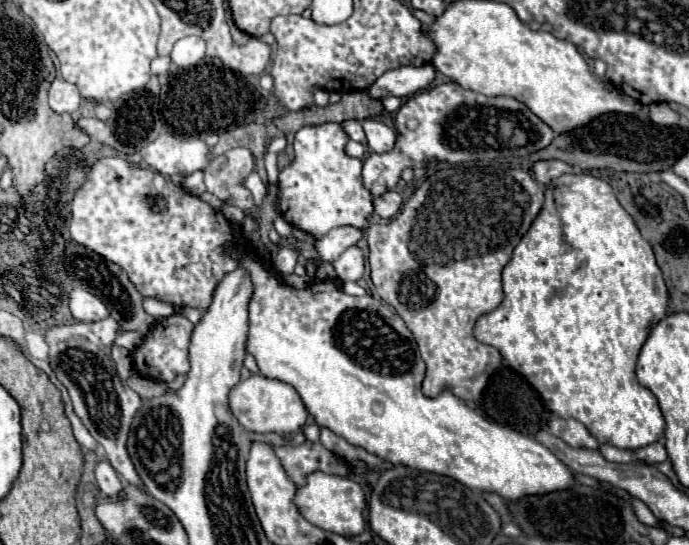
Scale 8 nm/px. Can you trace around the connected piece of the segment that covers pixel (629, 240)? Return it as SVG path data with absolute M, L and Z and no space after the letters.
M565 174L565 176L551 182L551 186L545 192L545 208L539 212L535 222L531 224L529 232L523 236L519 246L513 250L511 262L503 268L503 292L505 292L503 302L493 312L483 314L477 320L475 338L483 344L495 346L501 352L503 362L529 380L529 384L539 392L539 396L545 400L547 408L553 414L557 414L561 418L579 420L597 436L597 440L601 444L613 444L615 448L621 448L621 450L637 450L637 448L643 448L643 446L653 444L663 438L665 420L659 410L657 398L653 396L651 390L641 388L641 384L637 382L635 364L637 364L637 356L639 356L645 340L649 338L653 324L661 322L667 314L667 288L665 288L665 280L661 276L661 270L655 262L651 244L641 236L641 232L637 232L633 218L619 204L611 186L605 180L591 176L591 174Z

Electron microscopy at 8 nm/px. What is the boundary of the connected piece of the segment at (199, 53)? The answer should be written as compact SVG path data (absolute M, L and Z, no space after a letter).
M187 36L181 38L171 52L171 60L173 64L181 66L181 68L189 68L195 66L201 58L205 56L205 42L199 36Z

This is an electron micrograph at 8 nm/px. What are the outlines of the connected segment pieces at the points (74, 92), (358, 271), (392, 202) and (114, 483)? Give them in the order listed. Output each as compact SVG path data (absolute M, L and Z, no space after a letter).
M57 78L49 88L49 106L59 114L73 114L81 106L81 94L73 84L65 82L63 78Z
M351 246L333 262L333 268L337 272L337 278L347 282L347 280L363 278L363 264L365 264L365 258L361 248Z
M385 192L375 200L375 214L381 218L393 218L401 208L401 194L399 192Z
M99 460L95 464L95 478L97 478L101 494L105 494L105 496L115 496L123 488L117 472L113 470L113 466L107 460Z

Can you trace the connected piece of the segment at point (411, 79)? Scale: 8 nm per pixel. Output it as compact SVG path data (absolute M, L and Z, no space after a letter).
M431 64L419 66L419 68L411 68L411 66L403 66L397 70L389 70L383 76L379 76L369 88L369 96L375 100L387 98L387 96L413 96L415 92L419 92L421 88L425 88L427 84L431 84L435 80L437 72Z

